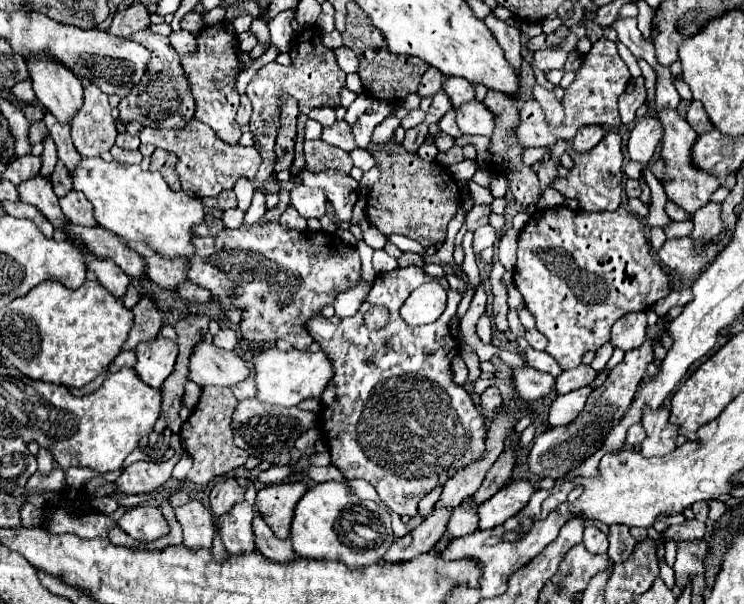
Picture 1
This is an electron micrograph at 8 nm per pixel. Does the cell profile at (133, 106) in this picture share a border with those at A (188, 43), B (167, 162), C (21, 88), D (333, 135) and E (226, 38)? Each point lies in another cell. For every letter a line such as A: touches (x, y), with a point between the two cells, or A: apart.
A: touches (172, 46)
B: apart
C: apart
D: apart
E: touches (188, 84)

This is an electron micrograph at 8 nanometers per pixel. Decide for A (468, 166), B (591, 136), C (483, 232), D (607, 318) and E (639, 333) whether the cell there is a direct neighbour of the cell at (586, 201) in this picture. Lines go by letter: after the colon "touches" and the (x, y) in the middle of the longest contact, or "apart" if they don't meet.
A: apart
B: touches (595, 144)
C: apart
D: touches (599, 211)
E: apart

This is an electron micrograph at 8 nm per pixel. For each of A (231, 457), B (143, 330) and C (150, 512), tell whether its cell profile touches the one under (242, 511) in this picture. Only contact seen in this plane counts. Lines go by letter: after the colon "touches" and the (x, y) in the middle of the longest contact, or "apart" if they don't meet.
A: apart
B: apart
C: apart

